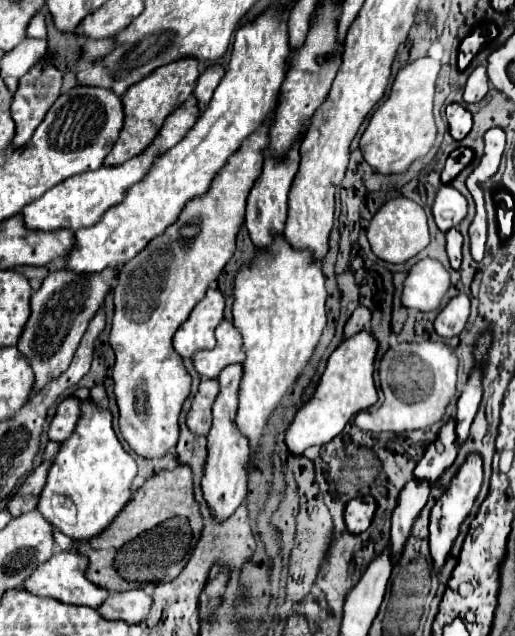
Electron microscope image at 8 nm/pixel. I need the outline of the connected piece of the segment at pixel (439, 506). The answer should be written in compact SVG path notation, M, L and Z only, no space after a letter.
M469 454L467 460L463 462L463 466L459 468L457 476L453 478L449 490L435 502L433 510L431 510L431 524L429 524L429 548L431 548L431 558L433 558L433 566L435 570L443 568L447 558L449 558L449 552L451 552L451 546L455 542L455 538L459 536L459 528L463 524L463 520L469 516L471 512L471 506L479 494L479 488L481 488L481 480L483 480L483 474L481 474L481 458L477 454Z

